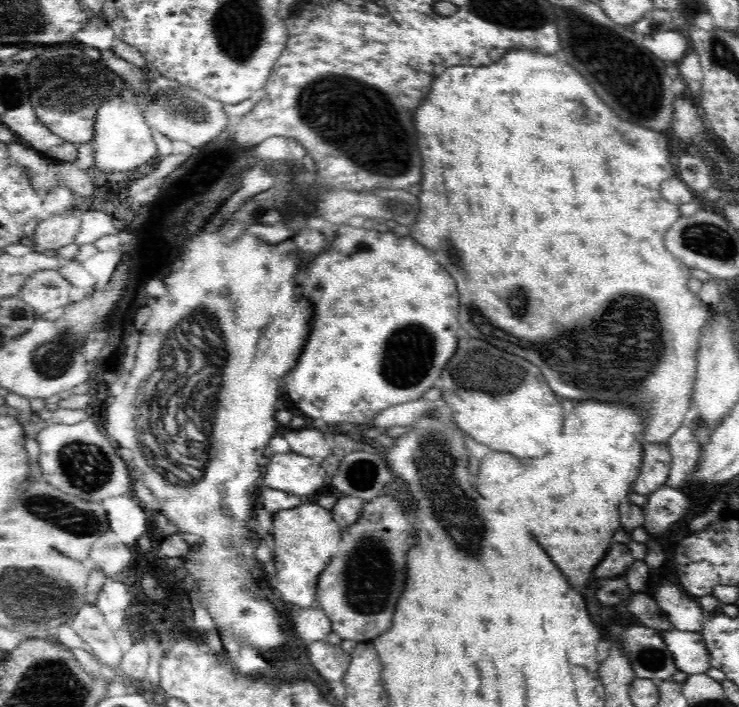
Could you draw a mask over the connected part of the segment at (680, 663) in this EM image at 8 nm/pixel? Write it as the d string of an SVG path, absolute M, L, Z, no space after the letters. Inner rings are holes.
M662 630L664 644L674 657L676 668L688 675L706 673L711 667L710 655L699 631Z

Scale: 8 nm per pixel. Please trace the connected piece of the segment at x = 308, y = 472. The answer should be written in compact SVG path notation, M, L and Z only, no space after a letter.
M290 450L287 454L268 455L264 461L262 479L266 487L290 494L316 494L324 488L320 460Z

